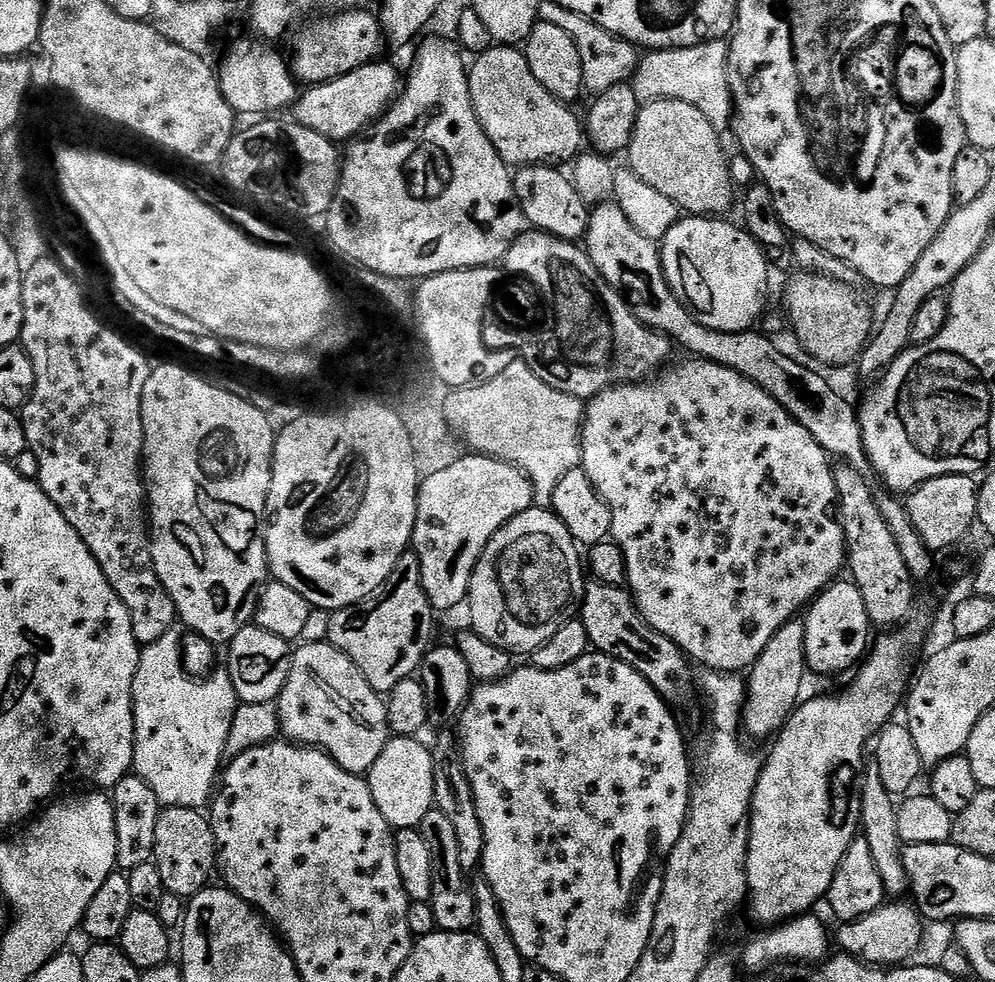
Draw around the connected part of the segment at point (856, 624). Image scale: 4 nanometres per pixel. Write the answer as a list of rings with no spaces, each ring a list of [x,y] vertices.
[[[840,578],[829,584],[812,601],[803,621],[806,662],[811,671],[816,671],[820,676],[836,676],[847,668],[855,669],[865,659],[870,648],[870,621],[866,614],[866,602],[862,602],[862,594],[851,579]]]

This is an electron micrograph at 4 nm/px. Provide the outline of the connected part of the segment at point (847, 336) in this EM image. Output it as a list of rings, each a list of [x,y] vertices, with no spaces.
[[[800,274],[788,288],[788,316],[792,319],[792,328],[800,339],[800,344],[816,360],[824,364],[848,364],[857,359],[864,351],[864,345],[874,335],[872,308],[852,289],[851,283],[834,280],[823,274]]]

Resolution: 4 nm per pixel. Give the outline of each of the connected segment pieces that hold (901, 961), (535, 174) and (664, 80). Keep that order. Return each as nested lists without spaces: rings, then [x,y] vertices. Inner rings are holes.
[[[885,902],[865,920],[849,920],[841,923],[840,944],[845,953],[862,958],[873,966],[904,966],[920,948],[924,940],[925,921],[919,911],[908,902]]]
[[[530,164],[521,167],[514,176],[516,200],[520,204],[520,209],[524,211],[525,221],[527,221],[533,229],[541,232],[549,232],[551,236],[557,236],[560,240],[580,242],[588,235],[590,205],[580,197],[571,179],[569,179],[565,173],[563,176],[560,171],[561,169],[559,167],[549,166],[547,164]]]
[[[724,40],[689,48],[649,51],[639,57],[630,83],[641,105],[655,100],[690,102],[690,106],[695,106],[701,114],[706,114],[706,122],[710,122],[710,126],[714,126],[714,130],[721,134],[727,133],[727,128],[729,131],[733,123],[732,87],[728,81],[728,44]]]

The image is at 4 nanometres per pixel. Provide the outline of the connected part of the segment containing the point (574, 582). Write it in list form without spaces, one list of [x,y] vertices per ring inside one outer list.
[[[530,507],[522,514],[515,516],[506,526],[502,526],[496,531],[492,536],[491,544],[485,546],[484,552],[480,555],[480,560],[476,563],[476,569],[468,587],[468,599],[466,601],[466,609],[468,608],[469,614],[472,615],[471,631],[477,632],[479,636],[486,638],[486,642],[490,642],[507,652],[531,654],[534,650],[538,650],[538,646],[542,646],[542,642],[546,642],[546,638],[551,638],[557,630],[562,630],[562,626],[566,626],[566,622],[577,619],[580,605],[584,599],[585,587],[586,568],[582,563],[582,552],[576,541],[572,539],[572,535],[566,530],[566,526],[556,517],[555,512],[548,508]]]

